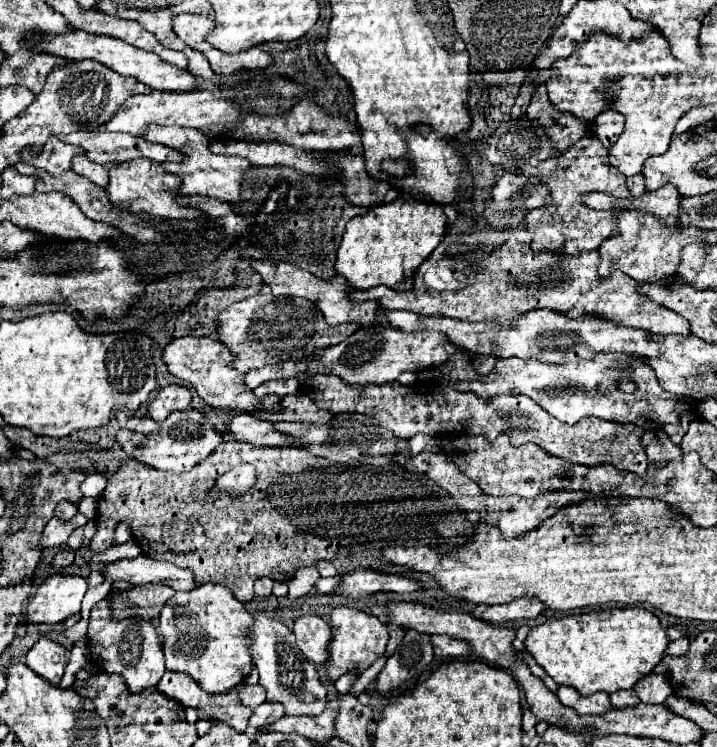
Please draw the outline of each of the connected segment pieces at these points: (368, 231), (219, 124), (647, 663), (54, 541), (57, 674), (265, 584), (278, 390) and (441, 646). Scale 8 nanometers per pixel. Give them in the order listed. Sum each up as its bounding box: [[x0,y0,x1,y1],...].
[[336,199,448,291],[90,91,240,135],[524,607,668,695],[40,513,86,549],[26,637,68,685],[254,577,272,597],[256,377,300,397],[432,637,472,657]]

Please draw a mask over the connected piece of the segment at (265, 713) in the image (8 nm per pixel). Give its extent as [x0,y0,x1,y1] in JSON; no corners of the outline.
[250,701,286,729]

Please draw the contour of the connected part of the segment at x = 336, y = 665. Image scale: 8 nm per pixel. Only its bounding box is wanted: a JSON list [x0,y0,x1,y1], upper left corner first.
[326,607,388,681]

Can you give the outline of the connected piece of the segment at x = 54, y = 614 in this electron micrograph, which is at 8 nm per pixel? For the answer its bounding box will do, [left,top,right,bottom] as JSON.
[24,575,88,623]

